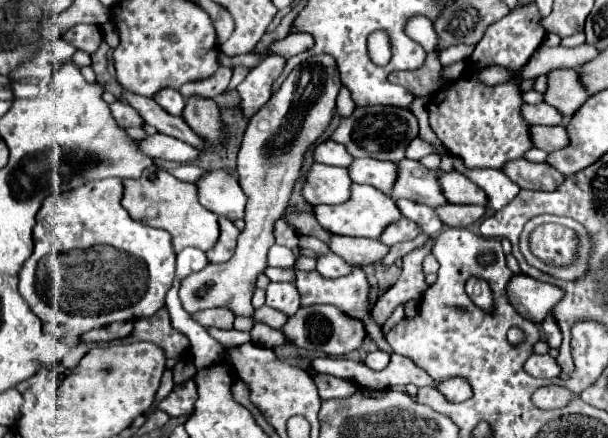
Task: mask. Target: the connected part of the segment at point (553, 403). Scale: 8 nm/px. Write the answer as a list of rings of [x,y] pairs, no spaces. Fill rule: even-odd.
[[[549,385],[537,389],[532,395],[534,405],[538,405],[540,409],[550,410],[558,409],[566,406],[572,399],[573,394],[566,388]]]

